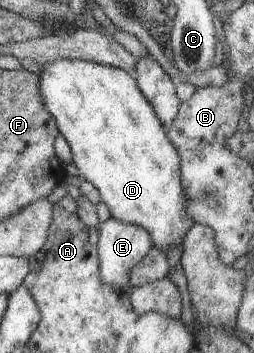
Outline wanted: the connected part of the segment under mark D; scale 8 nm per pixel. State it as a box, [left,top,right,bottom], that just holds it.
[38,58,195,253]

